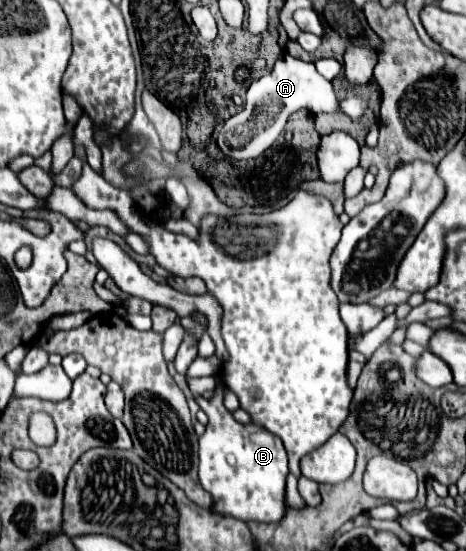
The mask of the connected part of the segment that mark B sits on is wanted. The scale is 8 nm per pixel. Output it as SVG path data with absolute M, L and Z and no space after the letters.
M218 389L214 399L196 399L200 409L208 415L206 433L200 437L200 483L202 487L214 497L214 511L222 515L232 515L242 521L266 521L276 523L284 513L284 501L286 501L286 475L288 475L288 457L286 449L282 445L282 439L270 431L266 431L260 425L240 425L232 413L222 403L222 391Z

